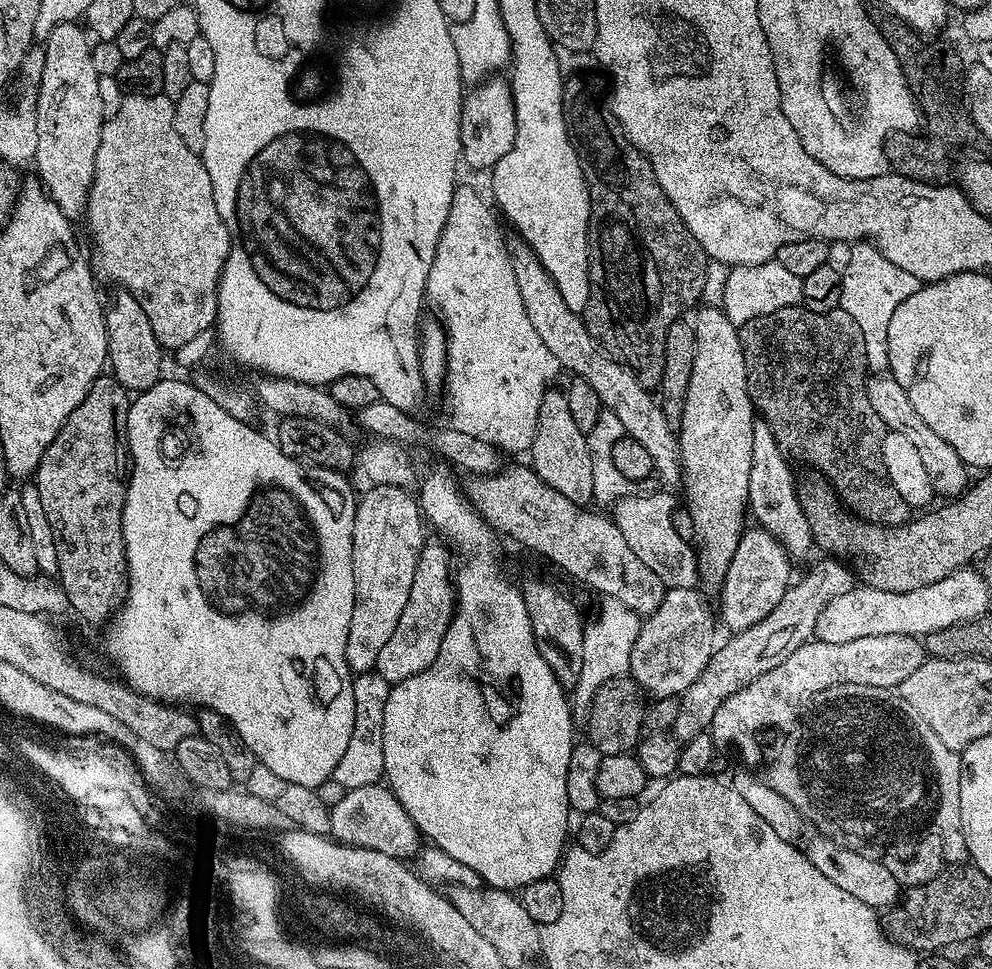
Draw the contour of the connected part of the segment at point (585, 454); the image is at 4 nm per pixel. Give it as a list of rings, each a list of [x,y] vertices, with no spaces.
[[[550,390],[542,398],[542,406],[538,410],[538,426],[534,434],[534,442],[530,449],[530,466],[562,498],[570,498],[572,504],[587,505],[593,499],[594,466],[590,458],[588,437],[578,430],[573,415],[570,414],[569,403],[563,391]]]

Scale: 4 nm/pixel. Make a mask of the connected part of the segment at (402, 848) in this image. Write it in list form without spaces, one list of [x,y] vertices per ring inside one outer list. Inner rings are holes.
[[[380,782],[347,790],[342,802],[330,809],[329,826],[331,835],[351,848],[369,848],[397,858],[412,858],[418,852],[416,823],[408,817],[392,789]]]

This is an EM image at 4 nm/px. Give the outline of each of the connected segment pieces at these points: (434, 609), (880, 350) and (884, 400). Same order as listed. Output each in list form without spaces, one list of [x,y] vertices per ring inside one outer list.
[[[446,578],[446,584],[415,584],[414,582],[410,586],[410,598],[406,598],[402,618],[398,618],[398,626],[394,626],[394,634],[390,635],[386,646],[378,650],[374,671],[391,686],[401,684],[406,678],[414,678],[414,674],[422,674],[432,665],[434,658],[438,658],[438,650],[442,650],[442,638],[446,634],[455,610],[454,578]]]
[[[856,242],[851,245],[852,253],[848,256],[848,265],[842,268],[842,294],[839,308],[846,310],[846,314],[854,322],[858,322],[858,330],[862,330],[862,352],[873,368],[873,373],[884,374],[888,367],[888,331],[890,318],[894,318],[894,310],[910,298],[920,287],[922,282],[914,278],[914,274],[906,274],[890,258],[883,256],[871,242]]]
[[[874,376],[871,382],[867,383],[865,392],[870,398],[870,404],[874,412],[883,420],[891,432],[905,434],[906,438],[918,449],[921,461],[926,467],[926,474],[930,475],[932,489],[937,495],[944,495],[945,498],[959,497],[967,489],[966,466],[958,458],[957,451],[944,439],[939,438],[922,419],[922,414],[915,409],[914,404],[910,402],[909,395],[902,386],[891,376]]]

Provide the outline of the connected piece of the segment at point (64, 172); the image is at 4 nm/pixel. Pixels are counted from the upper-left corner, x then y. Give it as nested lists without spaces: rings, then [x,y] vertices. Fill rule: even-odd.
[[[77,23],[58,25],[49,33],[44,49],[42,78],[36,95],[38,150],[34,169],[49,199],[58,206],[57,211],[75,220],[87,211],[94,158],[106,119],[98,89],[100,76],[93,67],[89,37]]]

